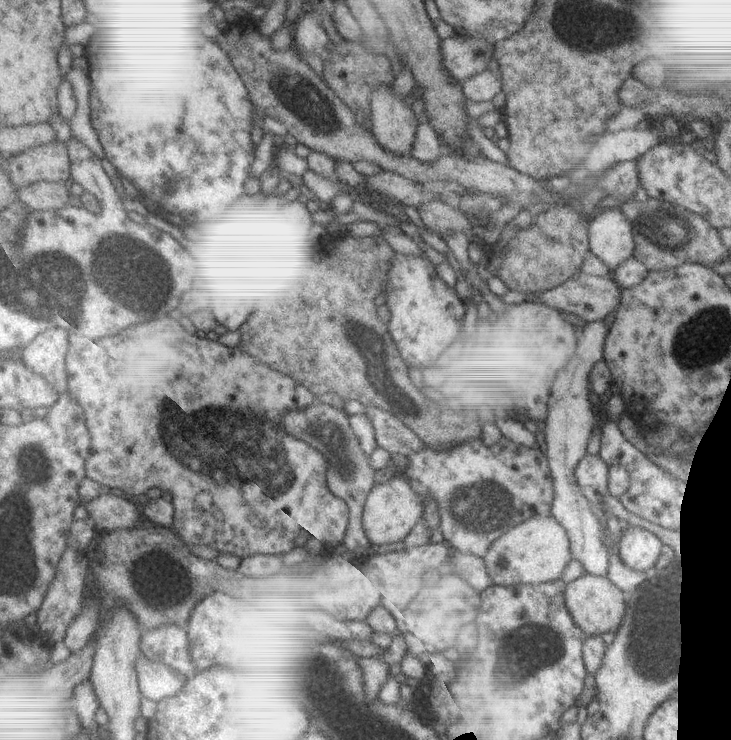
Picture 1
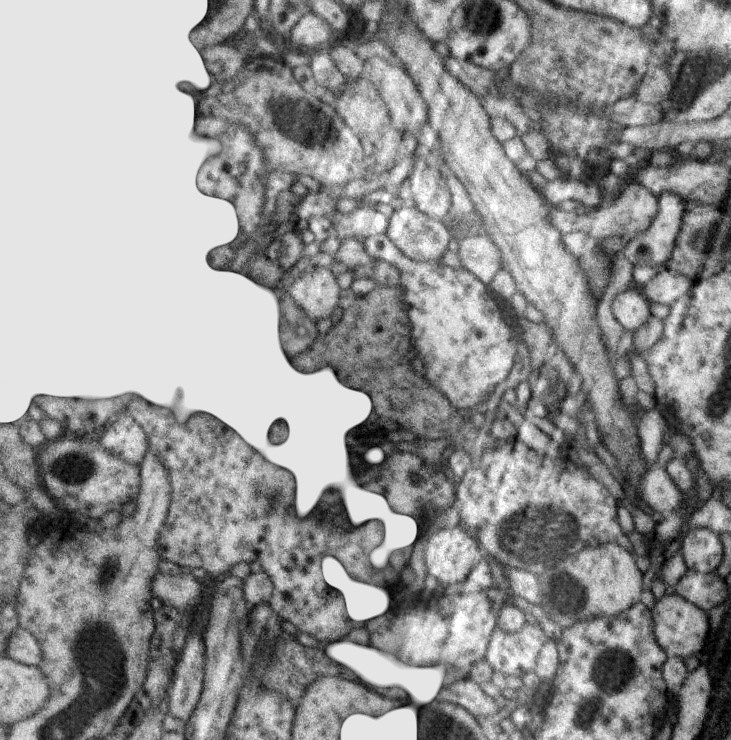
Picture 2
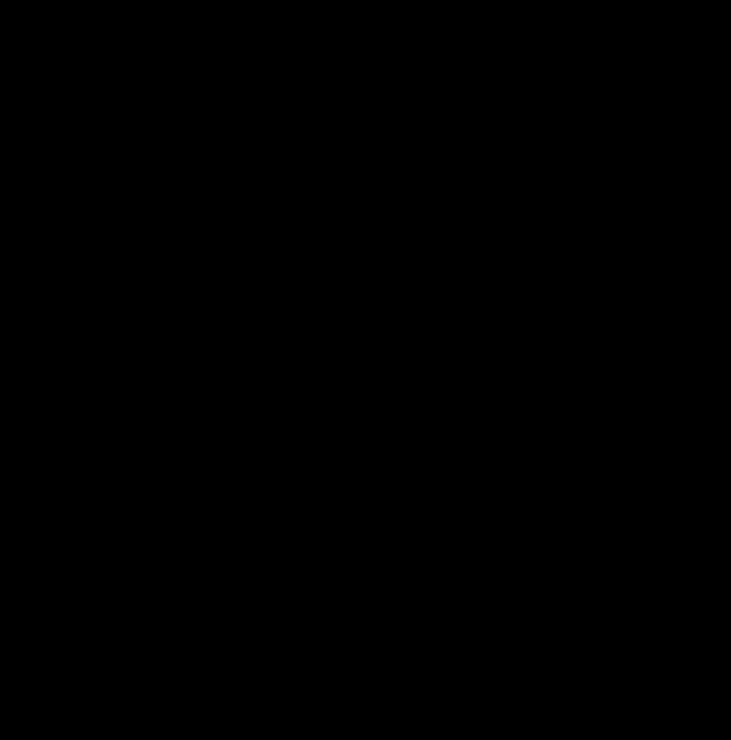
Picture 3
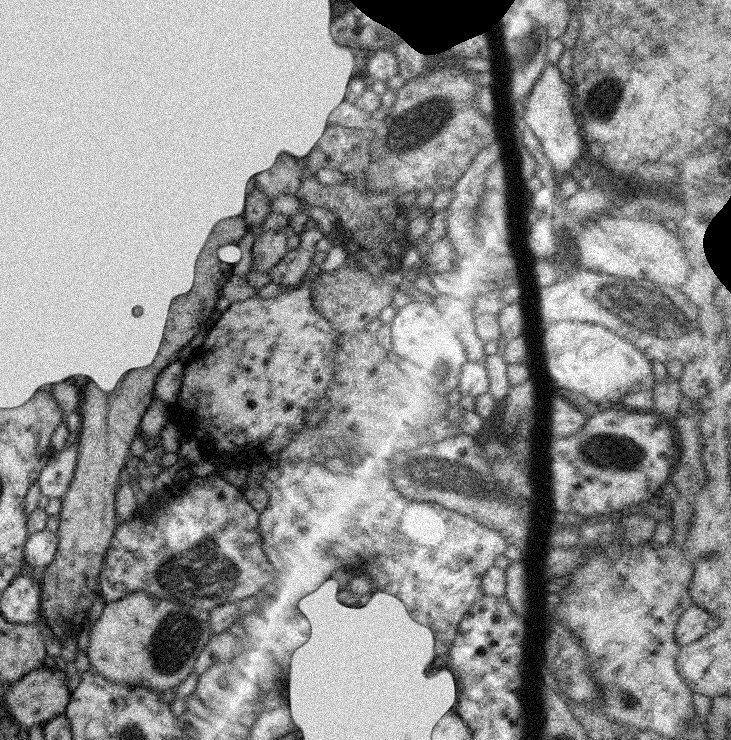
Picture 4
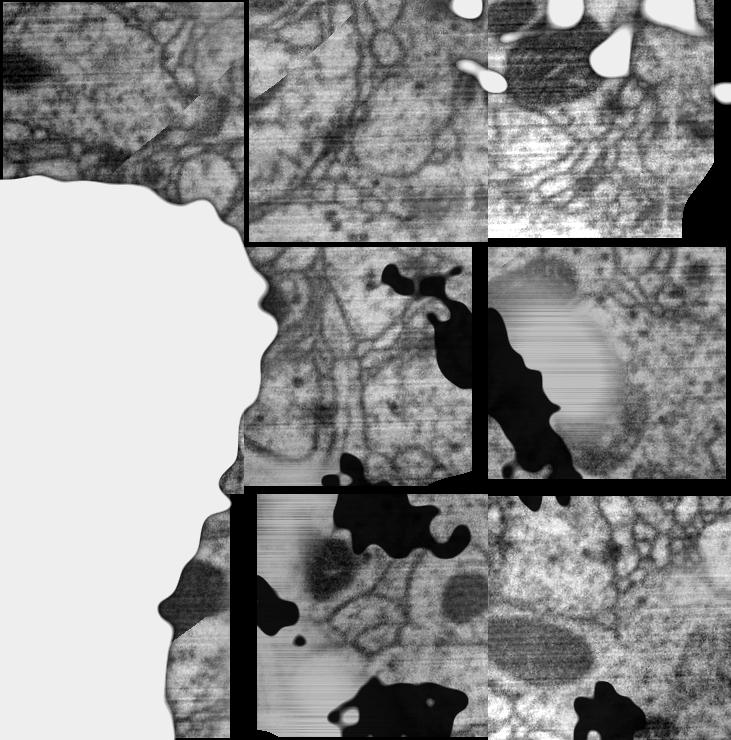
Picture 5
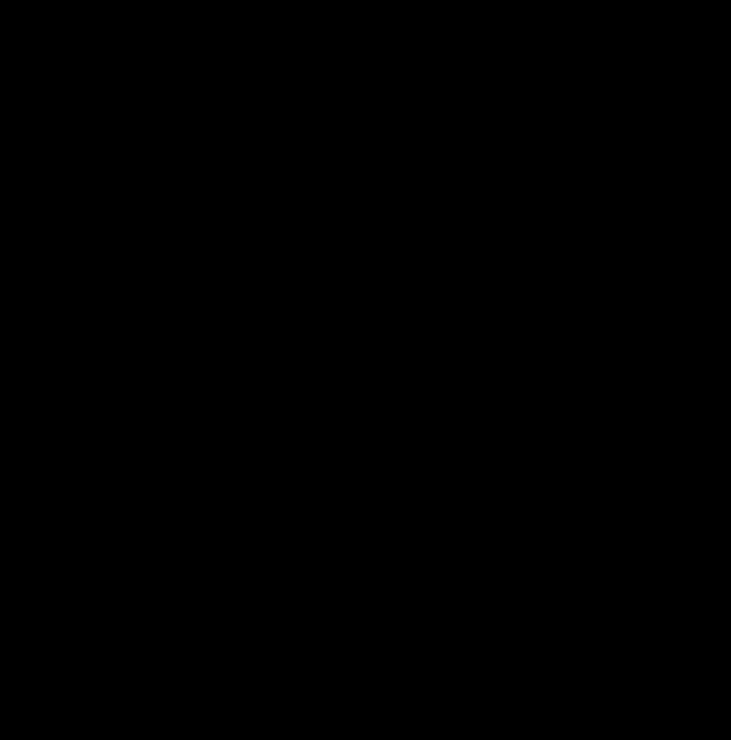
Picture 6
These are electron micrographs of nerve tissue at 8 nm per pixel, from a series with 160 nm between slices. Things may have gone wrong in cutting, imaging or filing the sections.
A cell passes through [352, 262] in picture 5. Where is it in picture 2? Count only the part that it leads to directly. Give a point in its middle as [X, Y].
[512, 655]

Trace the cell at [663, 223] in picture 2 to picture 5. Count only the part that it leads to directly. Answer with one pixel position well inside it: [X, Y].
[490, 704]

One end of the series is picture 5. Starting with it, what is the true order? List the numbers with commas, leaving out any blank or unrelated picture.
5, 1, 2, 4

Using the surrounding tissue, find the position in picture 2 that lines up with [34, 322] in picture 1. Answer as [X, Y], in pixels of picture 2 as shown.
[104, 415]

